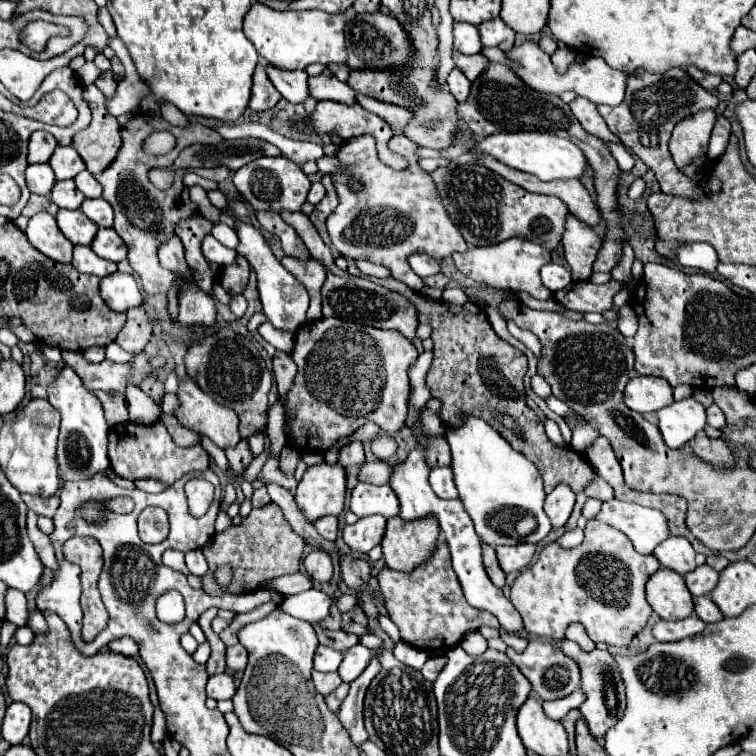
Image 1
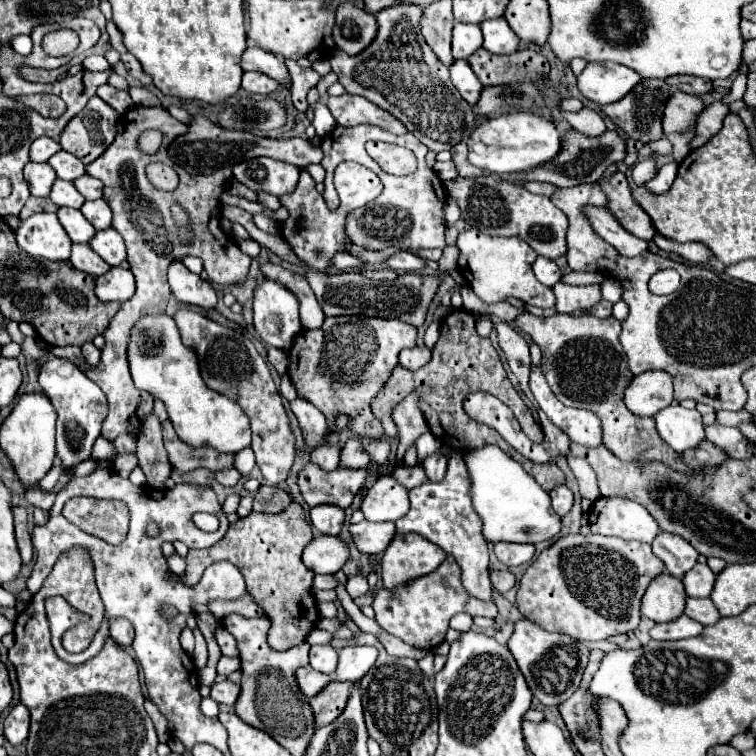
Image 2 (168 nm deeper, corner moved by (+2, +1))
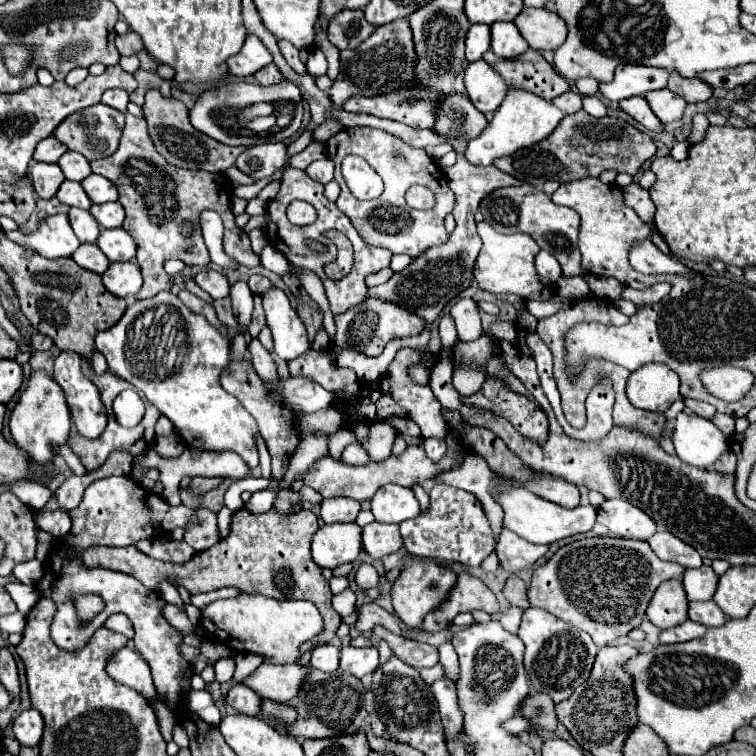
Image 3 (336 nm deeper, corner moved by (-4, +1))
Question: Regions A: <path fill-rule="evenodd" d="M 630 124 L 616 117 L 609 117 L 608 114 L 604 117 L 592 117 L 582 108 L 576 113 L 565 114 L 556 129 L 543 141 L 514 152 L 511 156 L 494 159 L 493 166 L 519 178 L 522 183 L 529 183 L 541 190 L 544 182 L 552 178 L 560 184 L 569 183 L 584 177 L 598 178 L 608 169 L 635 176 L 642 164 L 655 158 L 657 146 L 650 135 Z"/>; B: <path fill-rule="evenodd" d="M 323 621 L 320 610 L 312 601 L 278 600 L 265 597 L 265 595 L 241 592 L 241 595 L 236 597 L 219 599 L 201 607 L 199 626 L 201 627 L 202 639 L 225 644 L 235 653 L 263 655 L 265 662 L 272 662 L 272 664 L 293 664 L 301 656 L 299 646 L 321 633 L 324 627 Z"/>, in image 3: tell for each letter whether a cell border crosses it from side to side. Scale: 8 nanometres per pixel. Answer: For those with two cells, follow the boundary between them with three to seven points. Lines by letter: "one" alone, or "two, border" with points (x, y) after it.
A: one
B: one

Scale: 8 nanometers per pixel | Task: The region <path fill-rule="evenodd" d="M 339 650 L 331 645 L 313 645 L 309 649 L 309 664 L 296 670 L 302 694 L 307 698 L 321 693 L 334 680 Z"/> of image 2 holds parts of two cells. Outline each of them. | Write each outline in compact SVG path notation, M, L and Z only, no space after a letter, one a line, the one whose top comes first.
M313 645L309 649L309 665L320 673L334 676L339 650L331 645Z
M309 664L296 670L296 678L302 694L307 698L315 697L334 680L334 676L315 671Z

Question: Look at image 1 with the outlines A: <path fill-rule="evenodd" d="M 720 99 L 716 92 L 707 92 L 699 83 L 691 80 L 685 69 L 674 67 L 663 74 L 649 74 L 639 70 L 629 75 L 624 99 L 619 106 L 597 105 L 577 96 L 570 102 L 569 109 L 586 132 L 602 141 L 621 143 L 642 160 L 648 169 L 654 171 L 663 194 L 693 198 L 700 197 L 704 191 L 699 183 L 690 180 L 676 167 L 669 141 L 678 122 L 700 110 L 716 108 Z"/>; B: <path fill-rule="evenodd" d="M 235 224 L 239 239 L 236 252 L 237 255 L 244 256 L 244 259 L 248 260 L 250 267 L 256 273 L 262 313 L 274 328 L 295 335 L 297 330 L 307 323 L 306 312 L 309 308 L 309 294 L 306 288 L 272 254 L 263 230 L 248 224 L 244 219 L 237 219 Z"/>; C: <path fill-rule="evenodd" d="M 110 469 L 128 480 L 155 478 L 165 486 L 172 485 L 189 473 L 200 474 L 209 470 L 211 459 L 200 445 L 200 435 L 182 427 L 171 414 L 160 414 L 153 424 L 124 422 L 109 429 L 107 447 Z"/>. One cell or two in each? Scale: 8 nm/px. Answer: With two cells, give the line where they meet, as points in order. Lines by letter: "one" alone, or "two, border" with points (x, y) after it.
A: two, border (597, 105), (597, 111), (607, 127), (621, 142)
B: one
C: two, border (157, 421), (159, 420), (164, 425), (171, 439), (178, 445), (199, 445)

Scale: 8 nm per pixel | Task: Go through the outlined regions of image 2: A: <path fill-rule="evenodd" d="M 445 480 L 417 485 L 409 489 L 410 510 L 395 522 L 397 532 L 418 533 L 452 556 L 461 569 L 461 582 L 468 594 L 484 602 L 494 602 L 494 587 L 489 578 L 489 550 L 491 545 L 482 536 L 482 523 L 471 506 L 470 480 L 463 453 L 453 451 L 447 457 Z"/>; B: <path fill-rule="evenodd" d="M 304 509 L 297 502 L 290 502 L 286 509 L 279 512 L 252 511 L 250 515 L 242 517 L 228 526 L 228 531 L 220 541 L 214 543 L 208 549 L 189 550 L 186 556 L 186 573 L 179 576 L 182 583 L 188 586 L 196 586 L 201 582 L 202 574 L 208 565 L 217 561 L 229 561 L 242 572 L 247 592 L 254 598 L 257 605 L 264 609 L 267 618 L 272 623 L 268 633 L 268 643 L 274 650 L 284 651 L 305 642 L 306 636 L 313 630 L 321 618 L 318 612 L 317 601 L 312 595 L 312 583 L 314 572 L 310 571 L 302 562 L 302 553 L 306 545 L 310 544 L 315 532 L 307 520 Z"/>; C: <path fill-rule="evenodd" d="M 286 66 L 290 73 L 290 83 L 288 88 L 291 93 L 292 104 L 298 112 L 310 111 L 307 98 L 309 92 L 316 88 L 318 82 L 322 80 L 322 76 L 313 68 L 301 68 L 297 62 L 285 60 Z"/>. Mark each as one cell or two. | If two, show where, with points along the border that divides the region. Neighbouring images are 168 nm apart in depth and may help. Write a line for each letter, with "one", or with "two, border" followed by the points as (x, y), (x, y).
A: one
B: one
C: one

